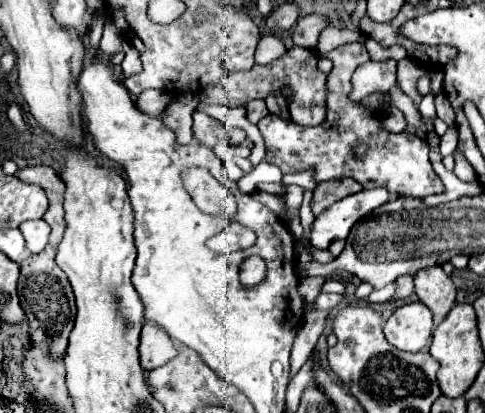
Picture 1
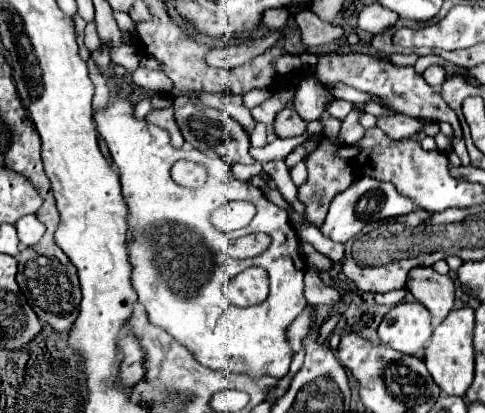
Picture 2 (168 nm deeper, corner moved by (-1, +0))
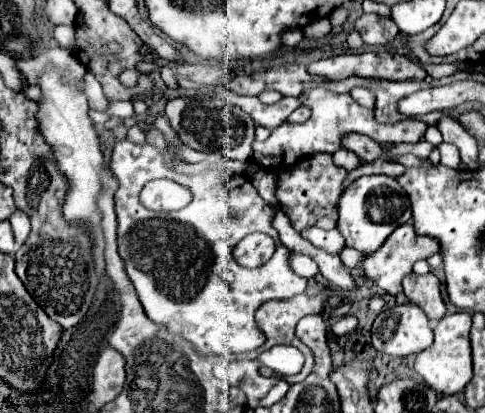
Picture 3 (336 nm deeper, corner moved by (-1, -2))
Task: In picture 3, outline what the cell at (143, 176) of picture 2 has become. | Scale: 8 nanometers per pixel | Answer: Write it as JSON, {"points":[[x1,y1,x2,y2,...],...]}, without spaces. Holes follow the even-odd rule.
{"points":[[117,138,117,140,115,140,115,148,113,148,113,156,111,156,111,164,109,164,109,166,111,166,111,172,115,174,115,178,119,180,119,188,117,188,117,192,115,192,115,214,117,214,117,222,119,222,119,226,117,226,119,256,121,256,123,262,125,262,127,276,131,278,131,282,133,282,133,286,135,286,135,290,137,290,137,296,139,296,139,300,141,300,141,304,143,304,143,308,145,308,145,314,147,314,153,322,163,324,171,334,177,334,177,336,185,338,187,342,191,342,191,344,193,344,193,350,195,350,197,354,201,354,201,356,241,354,241,352,251,352,251,350,257,350,259,346,263,346,265,334,259,330,259,326,257,326,257,322,255,322,255,312,257,312,257,308,259,308,263,302,267,302,267,300,289,300,289,298,297,296,299,292,305,292,307,280,301,278,301,276,297,276,297,274,293,272,293,268,291,268,291,250,283,246,283,242,279,240,279,232,273,228,275,212,261,200,261,196,259,196,257,190,253,188,251,180,249,180,247,176,243,176,243,174,233,174,233,172,219,170,219,168,209,168,209,170,203,170,203,172,199,172,199,174,181,174,181,172,175,172,171,166,165,164,165,160,163,160,159,148,155,148,151,142,145,142,145,144,141,146,141,144,133,144,133,142,127,140,127,138],[157,178,169,178,169,180,173,180,173,182,177,182,177,184,187,186,187,188,191,190,191,194,193,194,193,200,191,200,183,210,179,210,179,212,169,212,169,214,165,214,165,212,147,210,147,208,139,202,139,192,143,190,143,186,145,186,149,180,157,180],[251,232,267,232,267,234,275,240,275,244,277,244,277,250,275,250,273,258,271,258,269,262,265,262,263,266,259,266,259,268,243,268,243,266,239,266,239,264,235,262,235,258,233,258,233,246,235,246,241,238,245,238,247,234,251,234]]}

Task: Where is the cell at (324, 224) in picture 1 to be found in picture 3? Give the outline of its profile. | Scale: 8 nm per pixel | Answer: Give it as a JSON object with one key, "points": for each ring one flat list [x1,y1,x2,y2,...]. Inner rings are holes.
{"points":[[373,174,373,176,361,176,351,182,351,186,341,194,337,202,337,230,345,238,345,246,355,248,359,252,373,252,377,250,391,232,399,224,407,222,411,218,409,210,409,198,405,190,395,182,395,178,385,174],[379,216,379,220,377,220]]}

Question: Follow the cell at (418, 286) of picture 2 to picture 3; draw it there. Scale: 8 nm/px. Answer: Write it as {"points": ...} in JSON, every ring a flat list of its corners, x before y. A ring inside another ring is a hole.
{"points":[[407,274,403,280,403,294,409,298,409,302,423,308,423,312,429,316,429,320,441,320,447,312,443,296,441,296,441,282,435,274]]}

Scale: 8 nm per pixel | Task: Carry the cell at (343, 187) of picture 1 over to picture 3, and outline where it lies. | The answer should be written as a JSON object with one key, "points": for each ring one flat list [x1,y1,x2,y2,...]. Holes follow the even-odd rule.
{"points":[[317,152,309,158,309,168,285,168,277,184,277,200,285,214,289,216,293,228,301,232,309,226,319,226,323,230,333,230,337,224,337,198,343,192,347,180,347,170,333,162,333,154]]}

